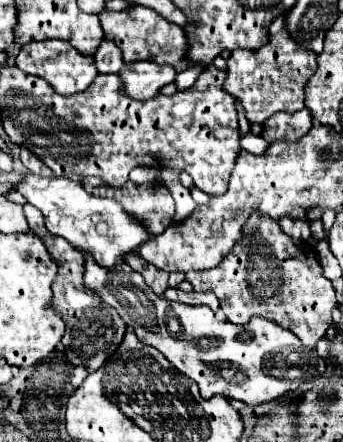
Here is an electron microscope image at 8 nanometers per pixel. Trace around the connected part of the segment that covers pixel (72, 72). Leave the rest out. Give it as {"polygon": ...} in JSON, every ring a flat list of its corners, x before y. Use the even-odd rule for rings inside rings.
{"polygon":[[58,39,24,45,16,57,16,65,28,75,36,75,36,77,46,79,54,87,54,91,60,95,74,95,74,93,84,91,86,87,90,87,90,83,98,75,96,65,94,65,94,57,90,57,90,55,84,57,70,43,58,41]]}

